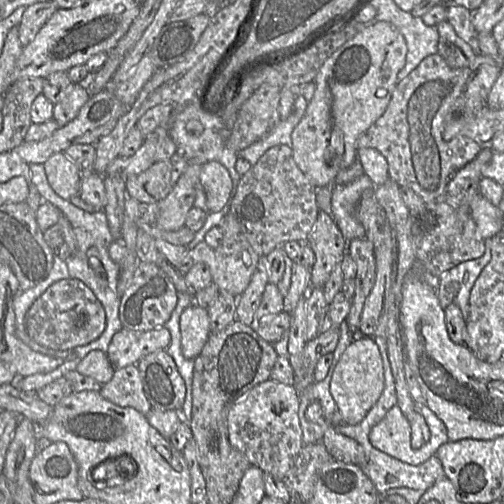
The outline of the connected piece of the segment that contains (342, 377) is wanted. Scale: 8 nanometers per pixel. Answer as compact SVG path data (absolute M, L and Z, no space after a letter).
M372 337L352 341L335 365L330 379L330 393L337 405L332 427L359 423L377 401L384 387L384 361Z

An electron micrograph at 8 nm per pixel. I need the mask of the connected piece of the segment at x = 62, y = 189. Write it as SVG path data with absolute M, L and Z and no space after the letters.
M55 153L43 164L49 185L65 199L79 196L81 171L64 153Z

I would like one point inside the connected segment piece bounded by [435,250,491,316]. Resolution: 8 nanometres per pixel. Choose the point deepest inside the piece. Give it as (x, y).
(455, 285)

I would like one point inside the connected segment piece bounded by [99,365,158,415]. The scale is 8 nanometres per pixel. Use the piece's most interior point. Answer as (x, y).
(122, 390)

